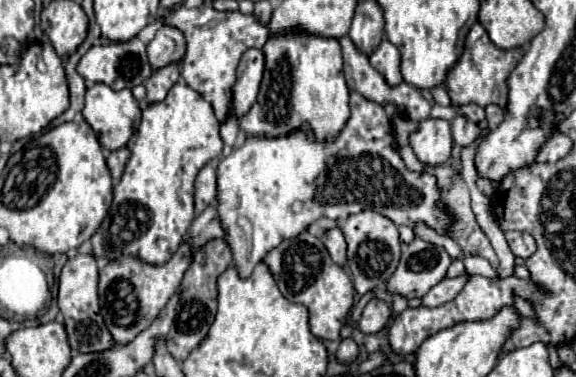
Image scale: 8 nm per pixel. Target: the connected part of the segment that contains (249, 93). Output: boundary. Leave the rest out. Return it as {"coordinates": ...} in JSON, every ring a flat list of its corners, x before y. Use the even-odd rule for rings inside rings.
{"coordinates":[[249,49,243,53,231,95,231,107,229,107,231,117,241,119,251,109,259,93,263,69,265,69,265,53,261,49]]}

